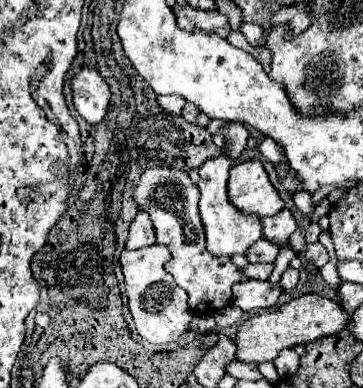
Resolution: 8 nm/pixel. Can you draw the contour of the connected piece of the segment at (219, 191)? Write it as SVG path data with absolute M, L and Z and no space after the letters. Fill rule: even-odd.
M222 150L218 156L208 158L200 166L200 218L206 230L206 248L214 256L232 256L232 254L244 254L248 246L252 246L256 240L262 238L262 226L258 216L242 214L240 210L234 210L234 206L228 200L228 172L232 168L232 160L226 150Z

